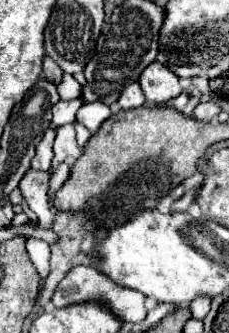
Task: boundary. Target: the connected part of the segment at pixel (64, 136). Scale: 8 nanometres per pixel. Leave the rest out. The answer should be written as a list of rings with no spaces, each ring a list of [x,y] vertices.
[[[63,125],[57,129],[55,135],[55,143],[53,143],[53,161],[51,161],[51,173],[55,173],[55,169],[69,159],[71,153],[81,153],[75,141],[75,127],[73,125]]]

